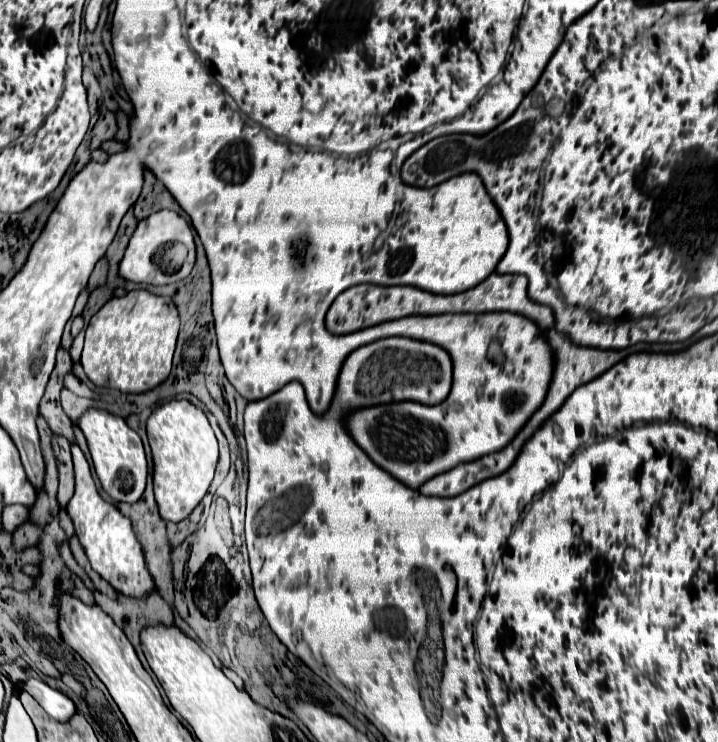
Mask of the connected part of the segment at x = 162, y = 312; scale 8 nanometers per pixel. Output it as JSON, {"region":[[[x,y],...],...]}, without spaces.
{"region":[[[132,290],[122,298],[110,298],[90,320],[86,328],[86,342],[82,350],[82,366],[86,376],[96,384],[104,388],[114,388],[120,392],[132,392],[140,394],[146,390],[156,388],[160,382],[164,382],[170,374],[172,366],[172,354],[176,348],[178,338],[178,310],[174,302],[166,296],[156,296],[148,290]]]}

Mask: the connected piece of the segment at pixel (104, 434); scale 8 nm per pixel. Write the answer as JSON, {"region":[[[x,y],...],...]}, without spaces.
{"region":[[[88,408],[80,416],[78,426],[82,428],[88,440],[92,462],[104,492],[112,496],[112,500],[116,502],[136,502],[146,488],[146,476],[148,476],[148,462],[140,436],[132,428],[128,428],[124,418],[98,408]]]}

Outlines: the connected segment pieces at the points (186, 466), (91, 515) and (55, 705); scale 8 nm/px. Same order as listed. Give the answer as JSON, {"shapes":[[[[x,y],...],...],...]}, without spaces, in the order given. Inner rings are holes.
{"shapes":[[[[170,400],[148,418],[148,444],[154,460],[154,496],[166,522],[184,520],[204,498],[218,462],[218,442],[206,414],[188,400]]],[[[72,444],[72,460],[74,460],[74,478],[76,478],[76,492],[72,500],[68,502],[68,516],[74,522],[76,536],[80,538],[80,544],[92,564],[92,568],[118,592],[126,596],[136,596],[142,598],[146,592],[154,588],[152,576],[144,564],[144,554],[142,548],[132,532],[130,520],[118,512],[116,506],[108,504],[102,500],[98,494],[98,488],[94,484],[90,464],[84,458],[84,452],[80,450],[78,444]]],[[[30,678],[24,682],[22,690],[26,690],[28,694],[34,696],[34,700],[46,710],[48,716],[52,716],[58,722],[66,722],[70,716],[74,716],[76,708],[74,702],[70,698],[66,698],[62,692],[50,688],[48,684],[44,684],[42,680]]]]}

